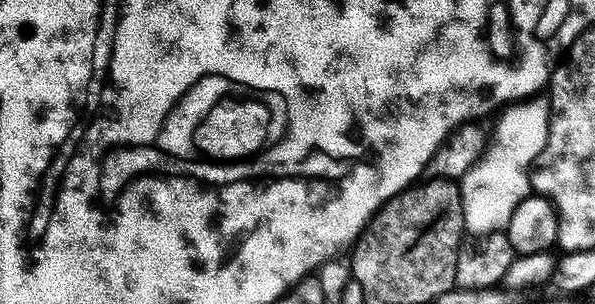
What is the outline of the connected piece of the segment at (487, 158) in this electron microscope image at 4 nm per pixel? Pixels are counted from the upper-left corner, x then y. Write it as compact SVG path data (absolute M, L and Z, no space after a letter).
M539 94L511 103L497 113L496 119L494 136L492 132L482 156L460 177L466 231L474 236L503 231L512 218L512 210L520 206L525 196L531 195L532 165L546 149L550 125L549 99Z

